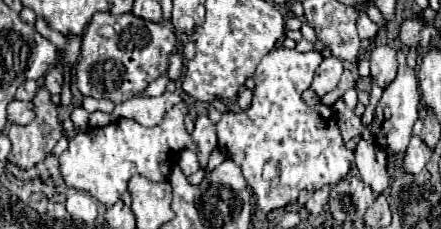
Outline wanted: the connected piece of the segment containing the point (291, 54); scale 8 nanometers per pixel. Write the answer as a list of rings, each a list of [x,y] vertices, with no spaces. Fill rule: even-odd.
[[[284,46],[274,48],[270,54],[262,58],[262,62],[256,68],[254,74],[256,88],[254,88],[252,106],[244,112],[228,110],[222,114],[222,120],[216,124],[218,148],[226,152],[242,168],[248,186],[256,194],[258,208],[264,212],[284,208],[286,204],[296,202],[300,190],[320,190],[326,184],[340,182],[348,174],[354,162],[354,152],[346,148],[346,142],[340,136],[334,110],[330,106],[308,106],[302,100],[302,92],[310,88],[312,76],[320,66],[320,62],[322,62],[322,54],[316,50],[298,52],[296,48],[294,50],[288,50]]]

